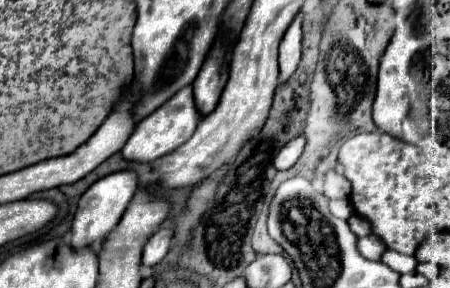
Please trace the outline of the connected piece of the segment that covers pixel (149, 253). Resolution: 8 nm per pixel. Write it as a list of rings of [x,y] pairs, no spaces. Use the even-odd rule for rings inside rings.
[[[160,228],[156,234],[150,236],[150,242],[144,246],[142,254],[142,266],[152,268],[164,260],[164,256],[170,250],[170,228]]]

